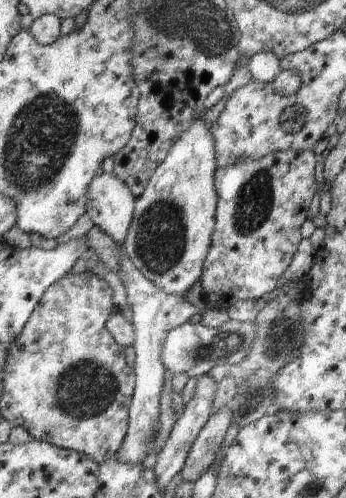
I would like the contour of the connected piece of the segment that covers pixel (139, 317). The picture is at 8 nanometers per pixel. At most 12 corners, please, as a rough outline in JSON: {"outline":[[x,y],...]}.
{"outline":[[120,248],[135,332],[135,389],[115,456],[142,464],[159,426],[173,328],[200,313],[148,280]]}

